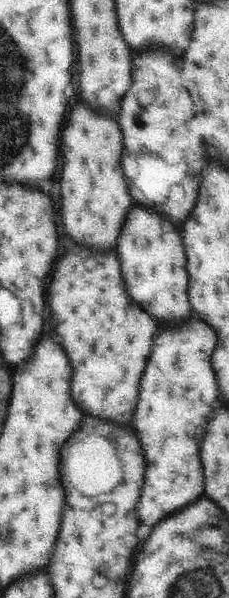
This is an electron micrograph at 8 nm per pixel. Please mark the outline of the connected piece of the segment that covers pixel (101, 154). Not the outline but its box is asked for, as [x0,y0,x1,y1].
[62,102,132,250]

